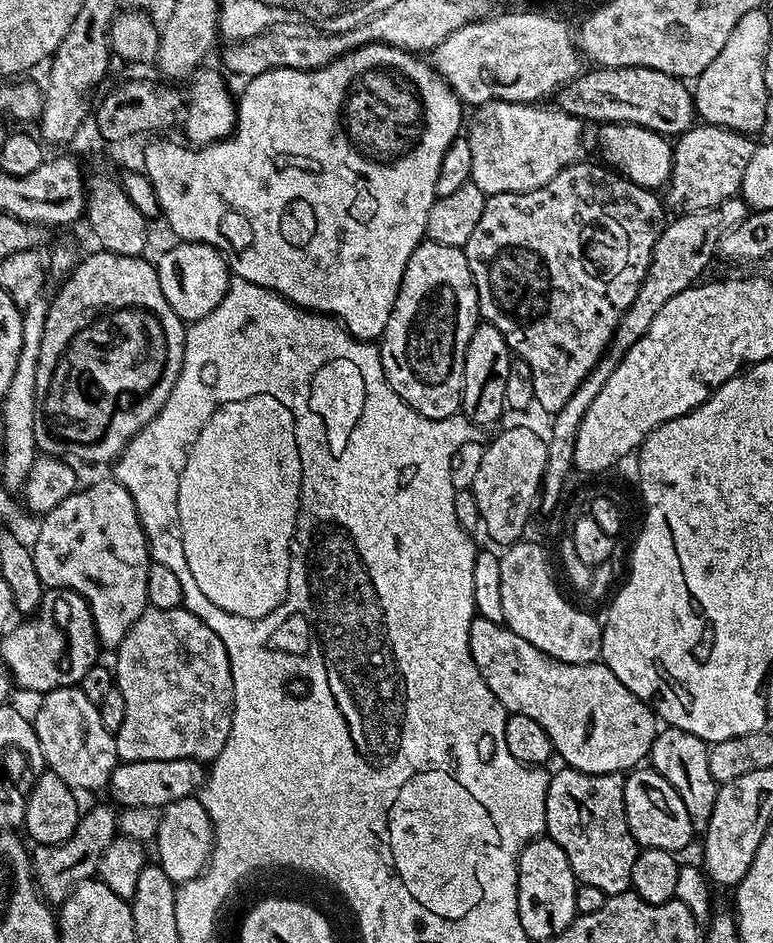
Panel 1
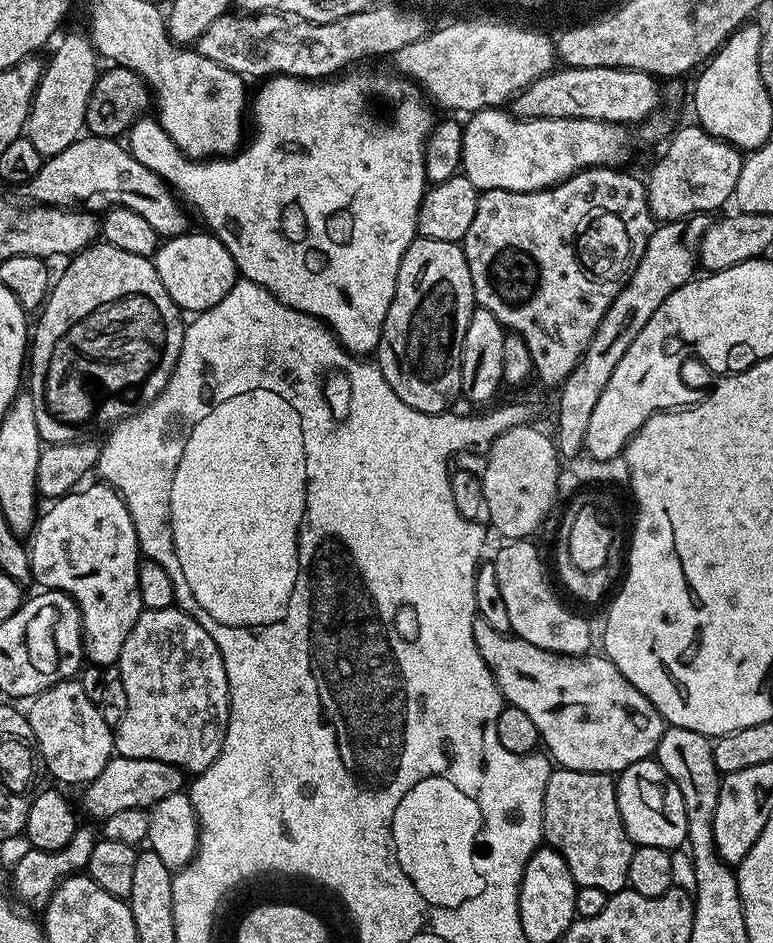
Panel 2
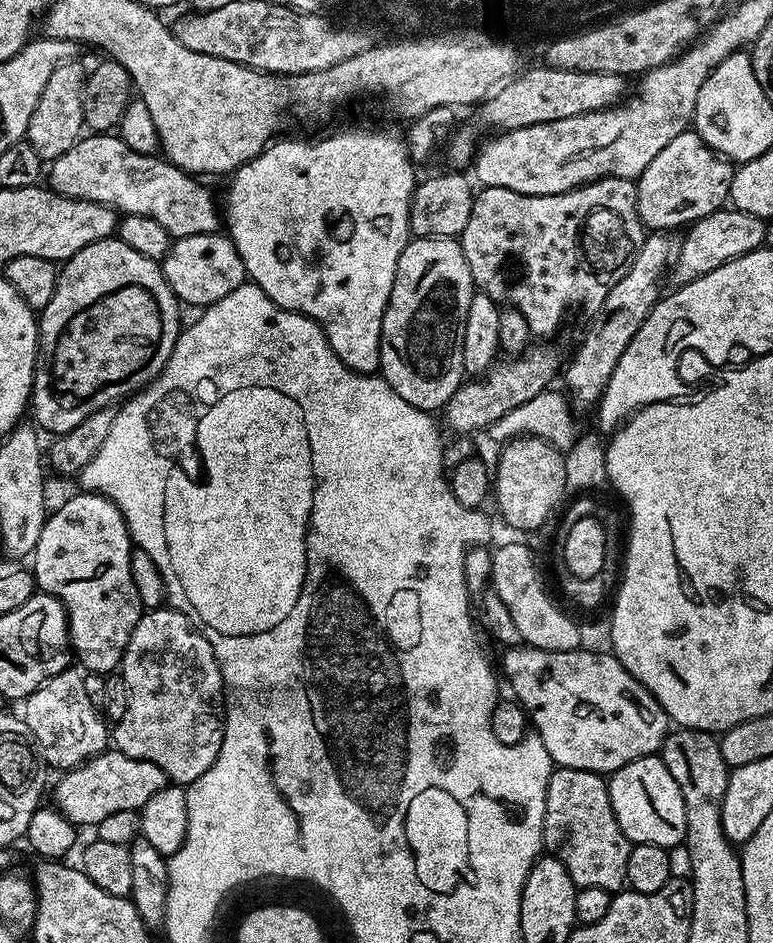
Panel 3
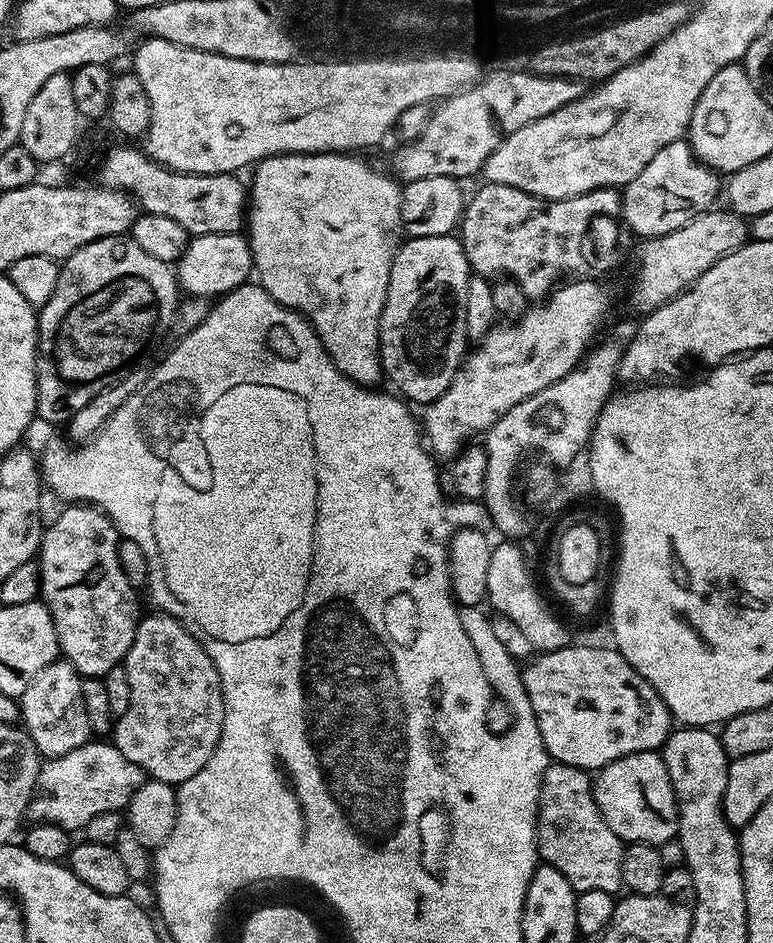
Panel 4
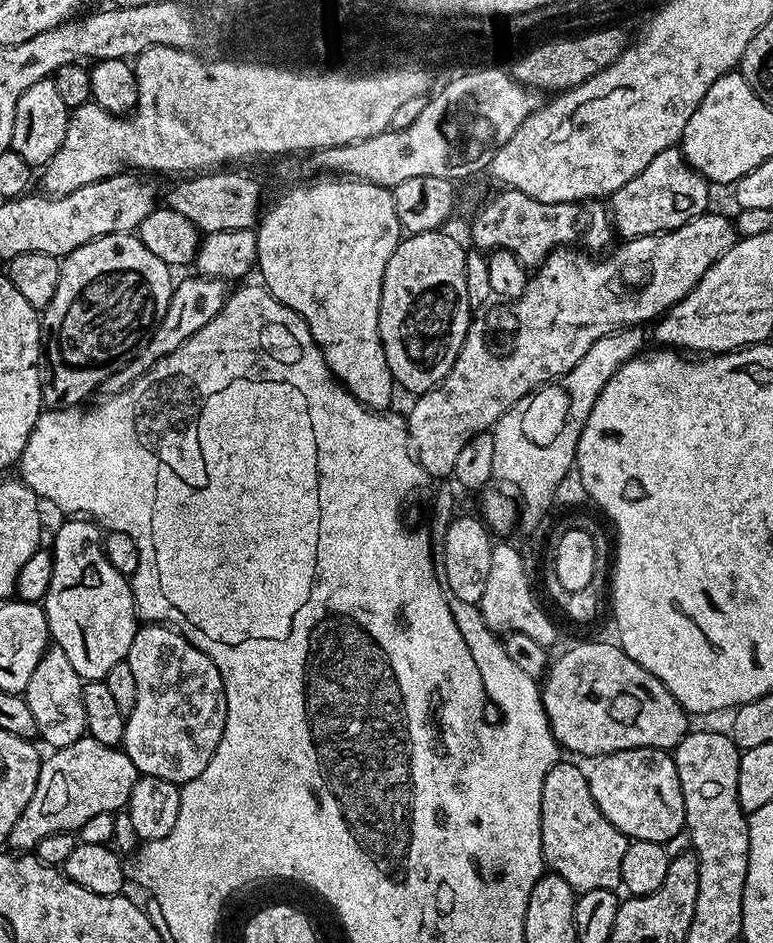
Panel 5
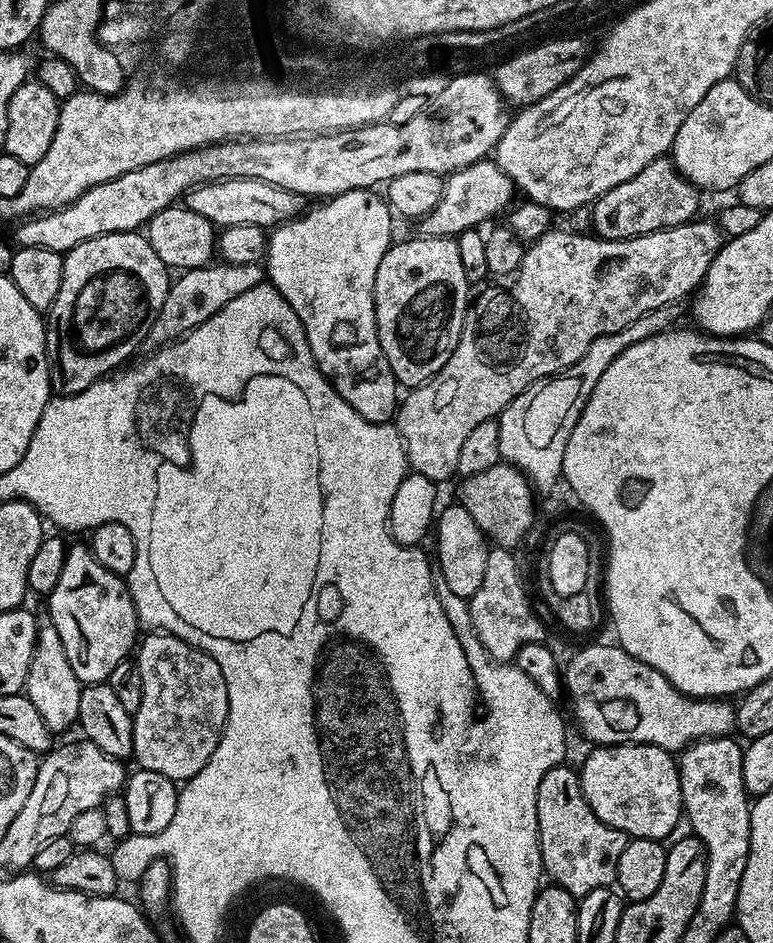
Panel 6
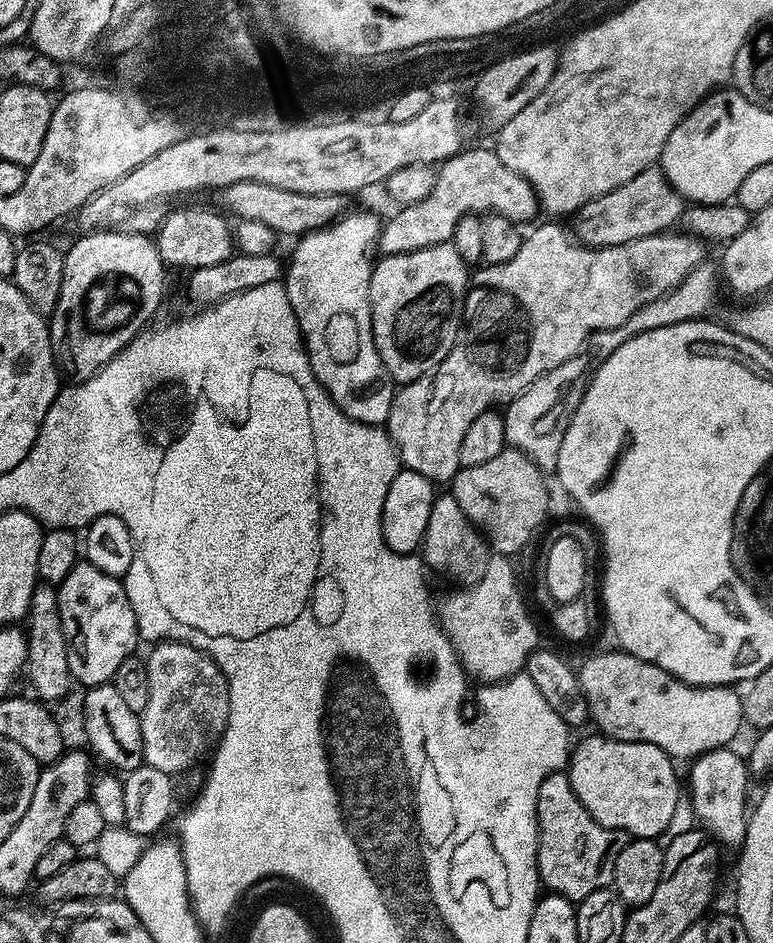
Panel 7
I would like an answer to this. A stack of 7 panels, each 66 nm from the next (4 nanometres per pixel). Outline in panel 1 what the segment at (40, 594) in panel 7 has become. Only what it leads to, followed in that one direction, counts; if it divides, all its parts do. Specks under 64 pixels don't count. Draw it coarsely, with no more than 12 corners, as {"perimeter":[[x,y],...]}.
{"perimeter":[[78,686],[43,693],[38,756],[77,793],[107,789],[116,737]]}

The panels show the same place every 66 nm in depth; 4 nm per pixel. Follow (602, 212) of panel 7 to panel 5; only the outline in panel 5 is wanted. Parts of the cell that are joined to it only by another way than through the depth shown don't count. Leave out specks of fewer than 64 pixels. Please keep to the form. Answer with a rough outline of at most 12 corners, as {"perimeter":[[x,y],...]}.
{"perimeter":[[679,147],[612,193],[623,239],[709,211],[709,181]]}

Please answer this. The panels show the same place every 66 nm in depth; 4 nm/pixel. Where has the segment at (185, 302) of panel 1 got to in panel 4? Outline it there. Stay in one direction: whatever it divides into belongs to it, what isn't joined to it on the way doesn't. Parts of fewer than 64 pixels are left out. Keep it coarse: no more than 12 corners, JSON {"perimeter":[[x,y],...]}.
{"perimeter":[[247,235],[189,239],[174,271],[188,296],[219,298],[254,272]]}

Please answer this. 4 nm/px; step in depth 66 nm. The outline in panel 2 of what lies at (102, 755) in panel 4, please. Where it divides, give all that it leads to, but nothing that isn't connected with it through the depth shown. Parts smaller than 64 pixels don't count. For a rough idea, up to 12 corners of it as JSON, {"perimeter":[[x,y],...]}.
{"perimeter":[[113,755],[83,789],[96,822],[185,787],[166,762]]}

